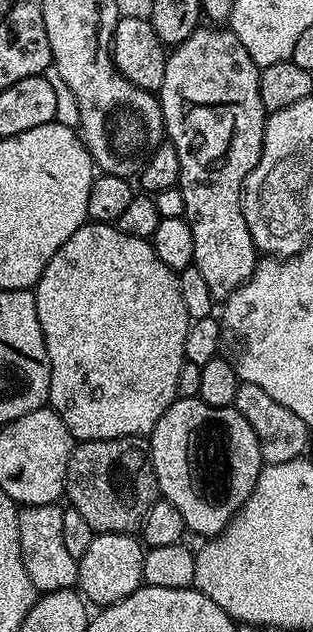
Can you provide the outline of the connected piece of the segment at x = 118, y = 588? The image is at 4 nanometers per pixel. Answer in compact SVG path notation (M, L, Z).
M100 532L95 535L92 546L79 558L78 583L81 595L91 605L105 606L115 604L137 588L143 587L142 563L146 557L144 544L137 535L129 532Z

